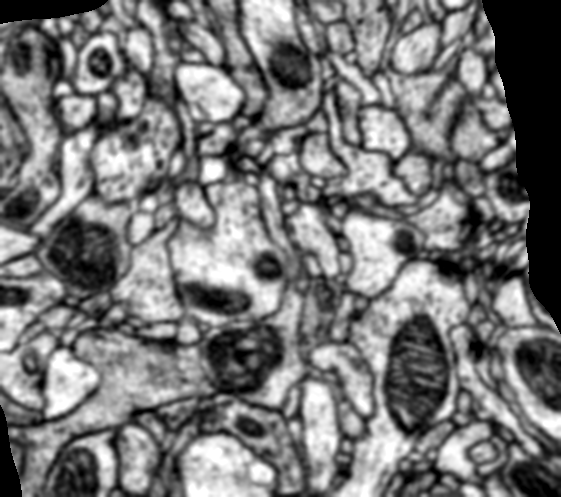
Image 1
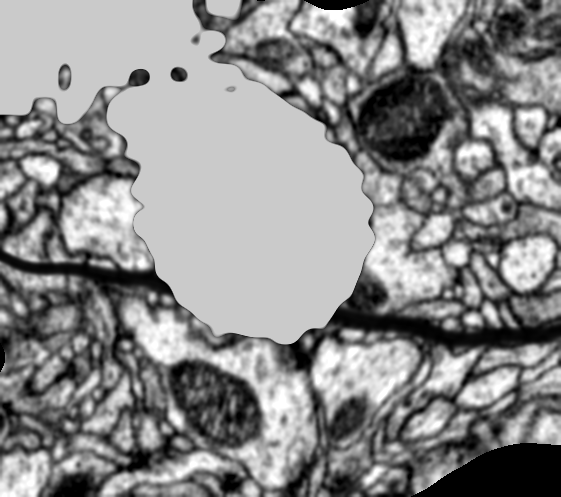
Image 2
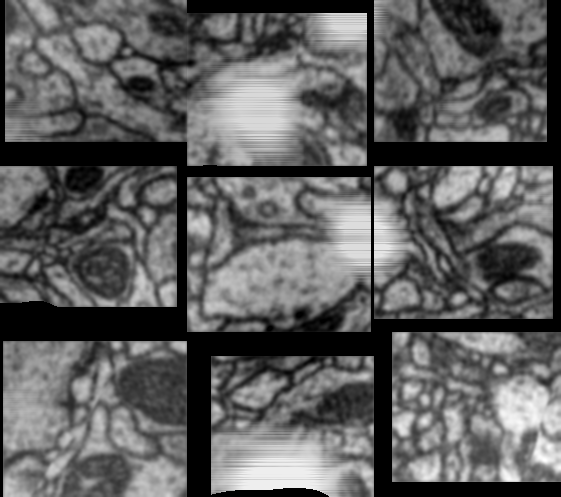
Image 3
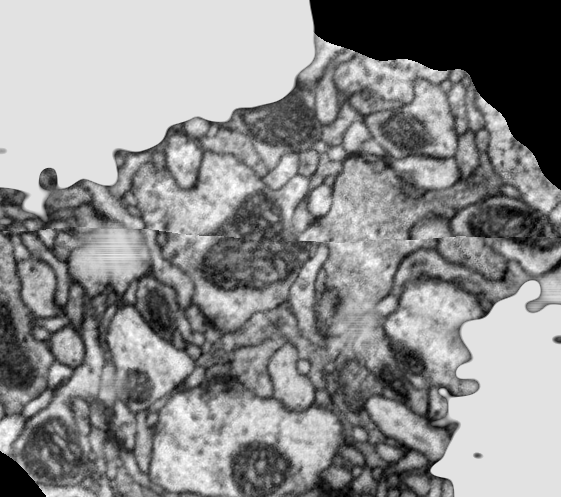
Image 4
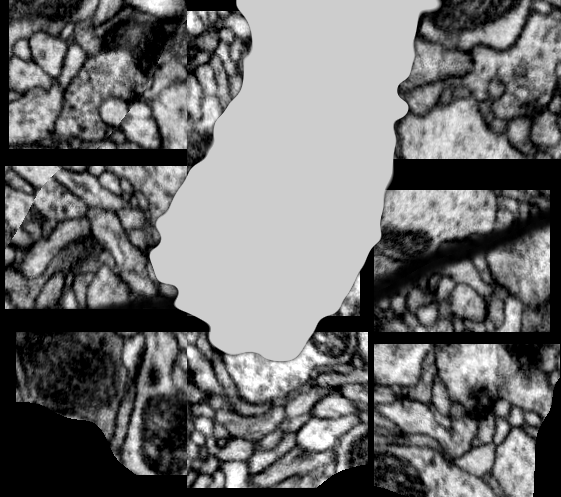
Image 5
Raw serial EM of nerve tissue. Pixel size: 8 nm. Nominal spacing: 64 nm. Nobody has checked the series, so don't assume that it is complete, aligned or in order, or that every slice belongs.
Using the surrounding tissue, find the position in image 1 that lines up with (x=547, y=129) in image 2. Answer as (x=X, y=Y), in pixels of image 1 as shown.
(x=74, y=93)

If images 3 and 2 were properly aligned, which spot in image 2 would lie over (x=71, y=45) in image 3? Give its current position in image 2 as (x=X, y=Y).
(x=506, y=132)

